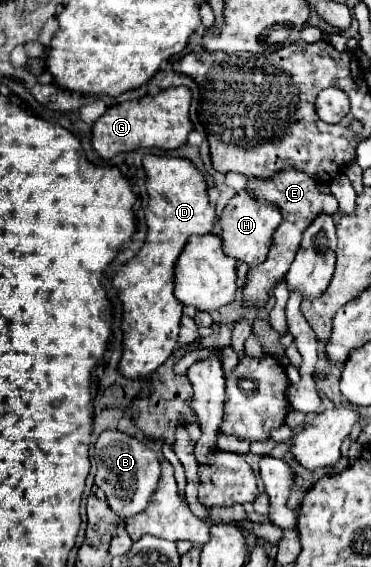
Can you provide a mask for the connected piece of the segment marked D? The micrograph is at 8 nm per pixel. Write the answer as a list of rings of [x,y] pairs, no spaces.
[[[147,154],[143,158],[143,170],[147,174],[149,194],[145,208],[145,244],[135,258],[111,276],[111,286],[123,304],[123,356],[119,360],[119,372],[129,380],[153,374],[177,350],[183,304],[173,296],[173,268],[187,238],[207,234],[215,224],[215,208],[207,198],[207,182],[189,160]]]

